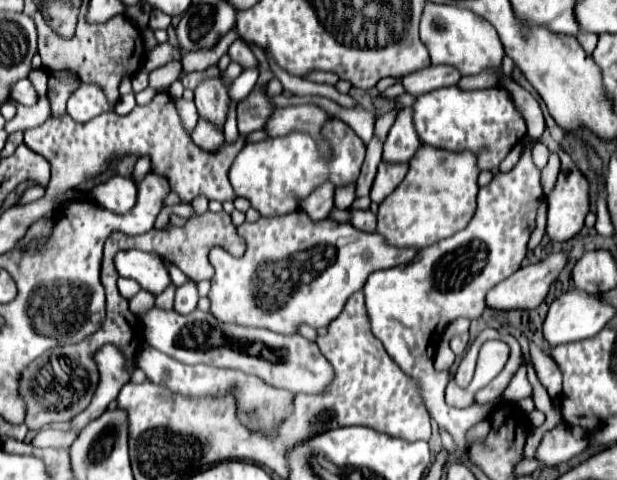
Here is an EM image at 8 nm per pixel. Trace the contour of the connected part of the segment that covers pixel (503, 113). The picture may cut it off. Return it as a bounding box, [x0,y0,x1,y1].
[413,86,527,172]

